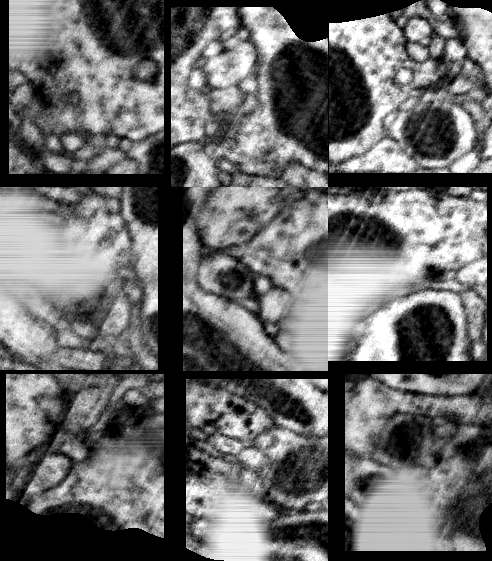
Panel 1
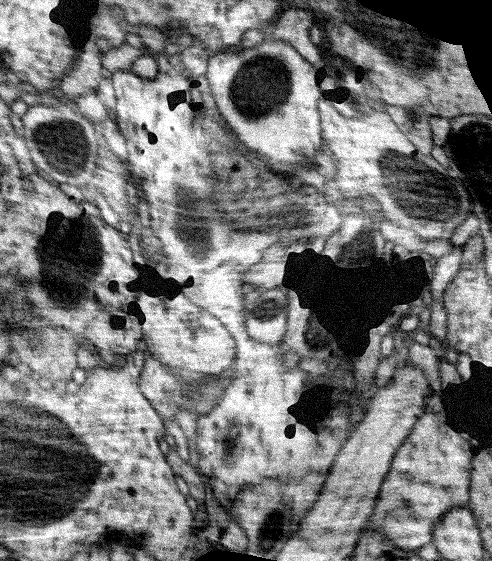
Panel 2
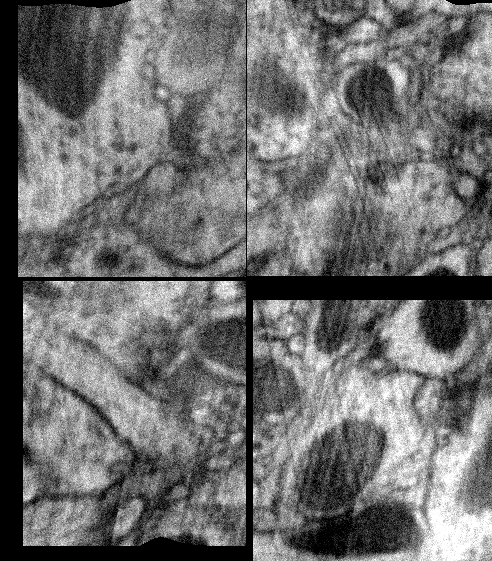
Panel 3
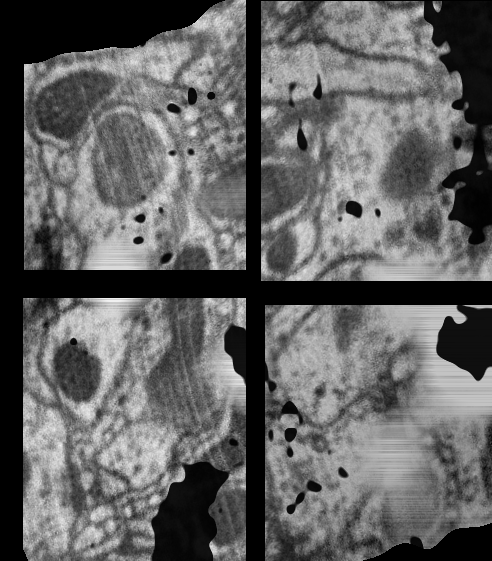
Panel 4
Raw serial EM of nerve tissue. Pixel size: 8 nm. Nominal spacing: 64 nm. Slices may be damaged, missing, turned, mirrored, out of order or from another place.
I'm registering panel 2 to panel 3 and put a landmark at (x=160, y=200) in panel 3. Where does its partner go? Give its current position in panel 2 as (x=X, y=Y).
(x=172, y=387)

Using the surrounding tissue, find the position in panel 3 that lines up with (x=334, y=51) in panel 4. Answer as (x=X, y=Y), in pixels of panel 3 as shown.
(x=117, y=425)

